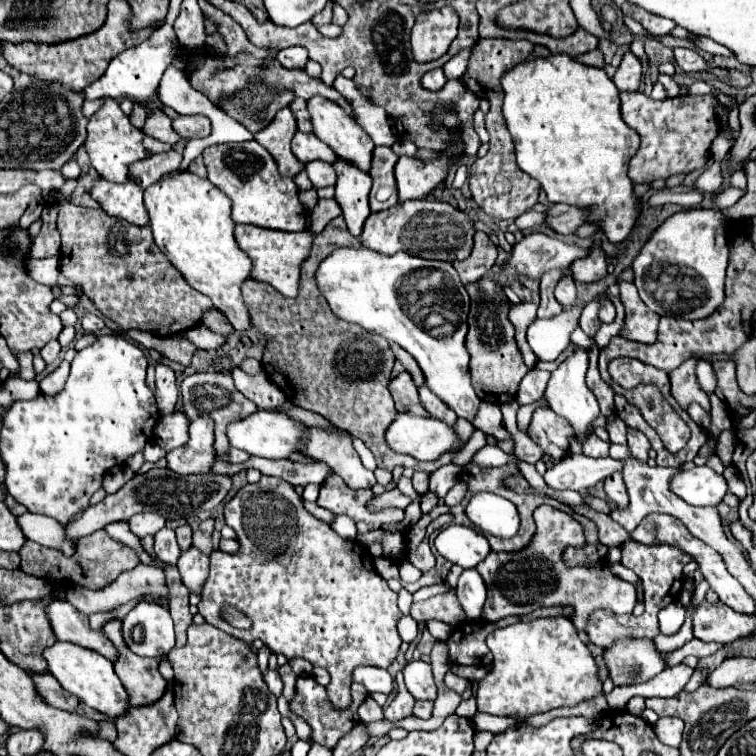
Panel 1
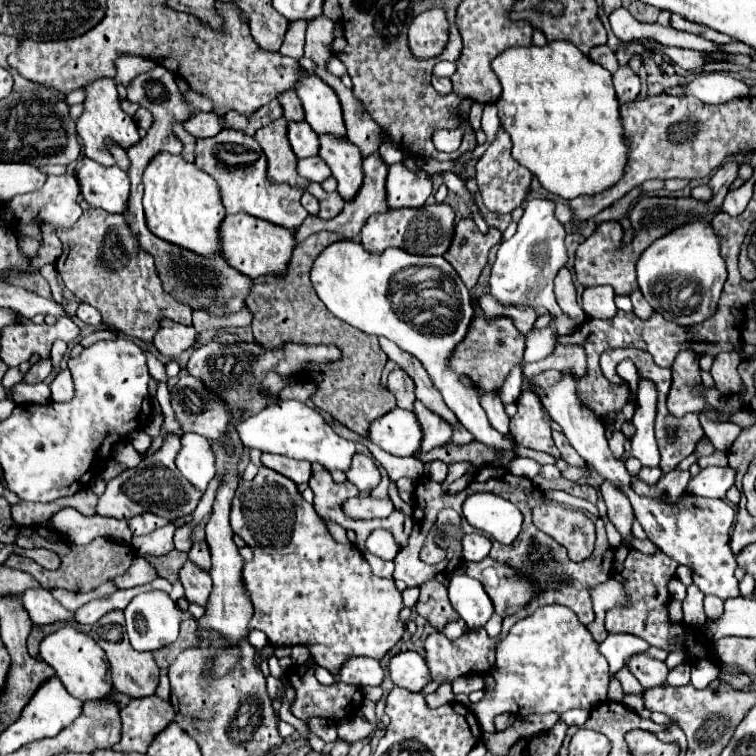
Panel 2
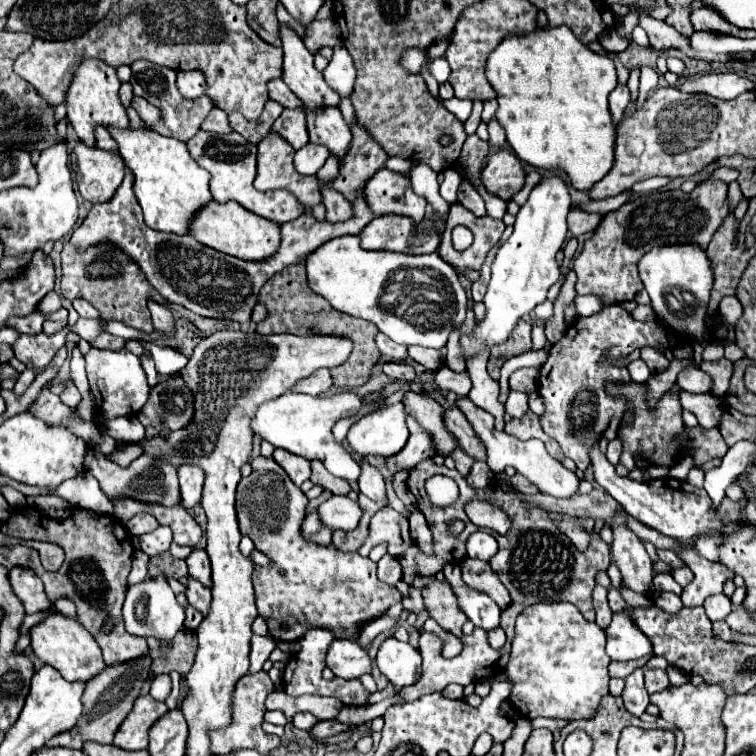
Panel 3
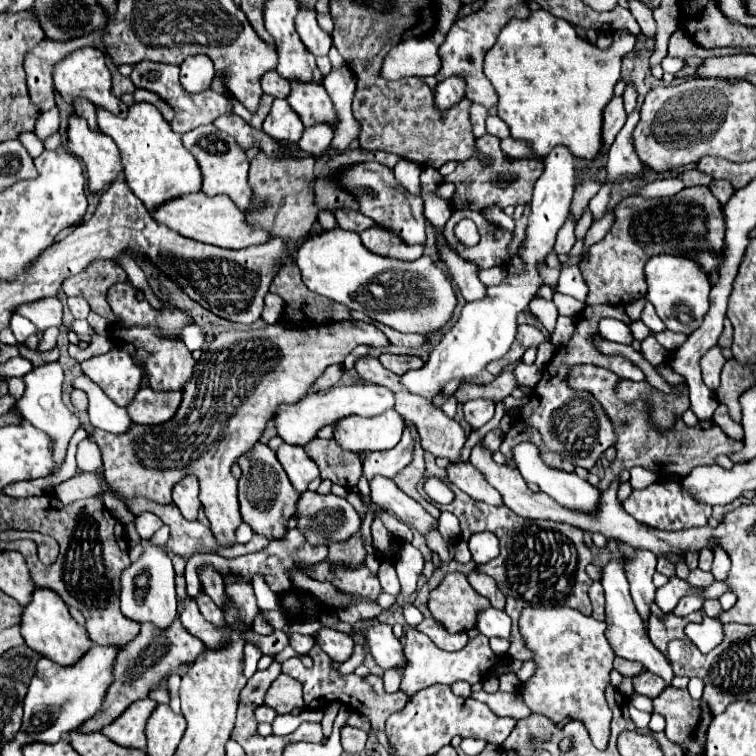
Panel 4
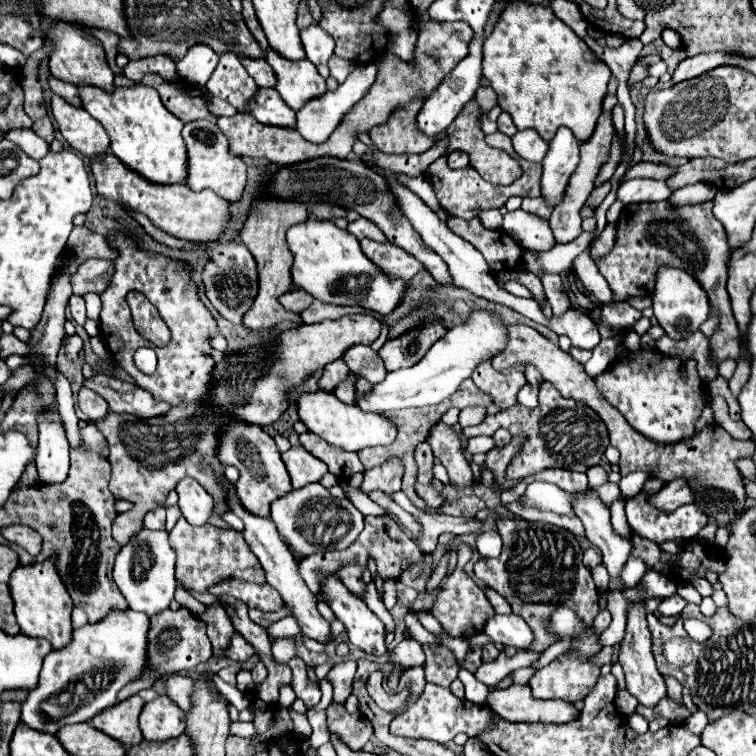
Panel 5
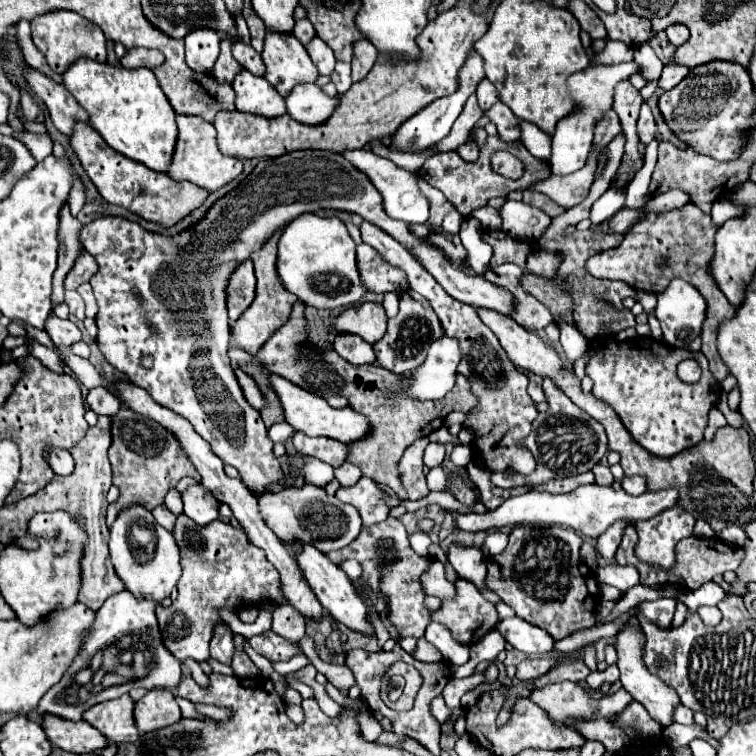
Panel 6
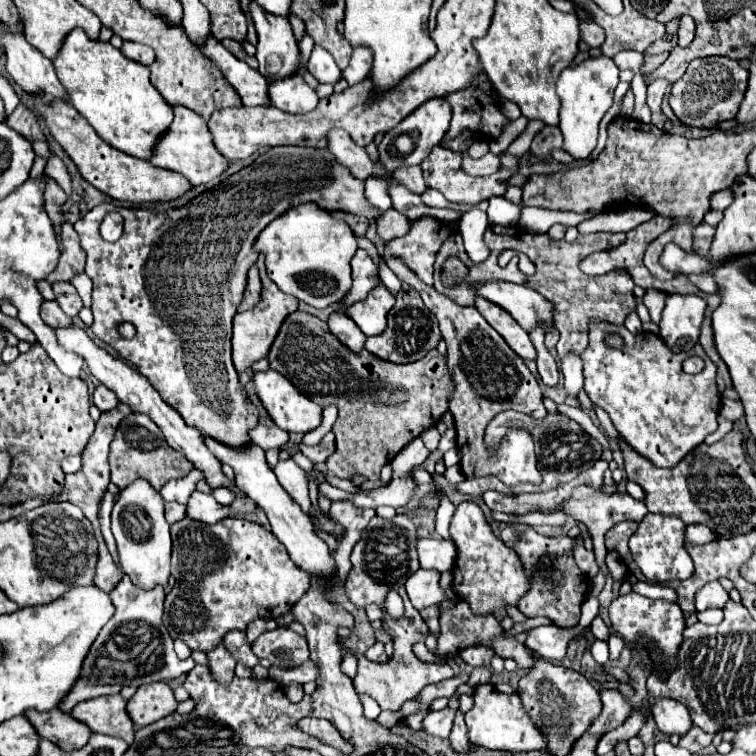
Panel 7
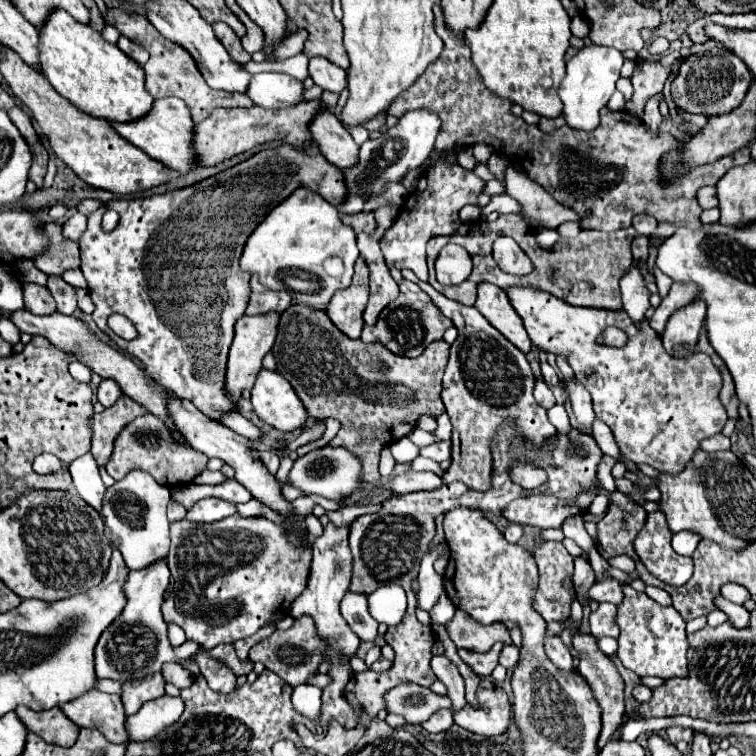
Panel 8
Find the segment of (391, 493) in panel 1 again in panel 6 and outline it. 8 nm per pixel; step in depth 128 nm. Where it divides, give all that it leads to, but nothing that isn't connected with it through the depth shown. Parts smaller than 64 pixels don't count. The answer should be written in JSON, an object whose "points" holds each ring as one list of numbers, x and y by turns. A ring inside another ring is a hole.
{"points":[[304,484,302,488,284,488,280,492,264,492,258,496,258,508,266,526,274,530,274,534,288,542,294,552,298,552,298,540,312,542,322,552,340,550,360,534,362,520,356,508,342,504,336,496,328,496,324,488,314,484]]}

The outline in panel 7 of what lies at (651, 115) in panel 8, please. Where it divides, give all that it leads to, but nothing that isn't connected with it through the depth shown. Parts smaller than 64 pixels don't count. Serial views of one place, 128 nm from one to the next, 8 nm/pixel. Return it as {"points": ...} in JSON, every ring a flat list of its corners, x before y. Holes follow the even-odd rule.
{"points":[[656,80,648,86,648,106,652,110,652,114,660,114,662,110,662,98,664,98,664,92,666,92,666,80]]}

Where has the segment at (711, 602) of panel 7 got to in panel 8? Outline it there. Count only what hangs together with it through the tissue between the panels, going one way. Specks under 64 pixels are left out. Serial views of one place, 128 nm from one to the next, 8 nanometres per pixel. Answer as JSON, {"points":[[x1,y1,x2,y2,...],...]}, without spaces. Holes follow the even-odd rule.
{"points":[[722,596,718,598,718,606,722,612,728,614,728,620,732,622,734,628,746,628,748,622,750,622,750,612,744,608,744,606,738,606,738,604,732,604,728,600,724,600]]}

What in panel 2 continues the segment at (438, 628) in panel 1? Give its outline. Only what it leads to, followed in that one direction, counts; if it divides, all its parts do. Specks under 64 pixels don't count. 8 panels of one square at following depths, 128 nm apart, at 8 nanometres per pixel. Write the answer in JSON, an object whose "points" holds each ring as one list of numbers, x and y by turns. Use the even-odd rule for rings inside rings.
{"points":[[456,620,456,622,450,622,450,624,444,628,444,634,454,640,454,638,462,636,462,634,466,632,466,628,468,628,468,626,466,626,462,620]]}

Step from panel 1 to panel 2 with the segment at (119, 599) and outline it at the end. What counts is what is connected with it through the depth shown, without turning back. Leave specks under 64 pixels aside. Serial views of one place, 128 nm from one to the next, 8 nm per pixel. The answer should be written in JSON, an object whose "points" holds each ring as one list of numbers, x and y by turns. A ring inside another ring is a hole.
{"points":[[136,556,134,558,134,564,130,566,130,570,124,574,124,576,118,576,114,578,116,586,118,588,132,588,132,586,140,586,140,584,148,584,156,578,156,570,142,558,142,556]]}

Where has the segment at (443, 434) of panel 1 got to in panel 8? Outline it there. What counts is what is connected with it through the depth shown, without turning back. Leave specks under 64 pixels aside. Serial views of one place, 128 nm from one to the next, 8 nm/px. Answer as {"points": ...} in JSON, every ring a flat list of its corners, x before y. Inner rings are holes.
{"points":[[262,368,256,376,252,388,252,406,258,418,282,432,292,432,302,428,308,412,300,404,294,388,286,384,286,378,280,372]]}

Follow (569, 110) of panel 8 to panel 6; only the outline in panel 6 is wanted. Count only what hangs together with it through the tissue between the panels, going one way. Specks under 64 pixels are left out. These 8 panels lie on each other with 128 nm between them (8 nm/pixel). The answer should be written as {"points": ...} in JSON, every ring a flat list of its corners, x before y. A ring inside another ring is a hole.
{"points":[[633,61,628,64,618,64,618,66,598,64,598,66,588,66,586,70,574,72,568,78,566,88,568,88,570,100,574,102,574,110,558,122,556,132,552,136,552,156,550,156,552,174,570,174,570,172,580,170,586,164,590,148,592,148,596,124,612,108,614,88,618,86,618,82,626,80,630,74,636,74,639,70,640,67]]}

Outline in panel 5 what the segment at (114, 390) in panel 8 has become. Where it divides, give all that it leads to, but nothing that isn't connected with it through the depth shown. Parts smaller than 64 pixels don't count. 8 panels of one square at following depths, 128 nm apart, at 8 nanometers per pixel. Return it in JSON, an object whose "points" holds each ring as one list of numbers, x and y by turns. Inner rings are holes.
{"points":[[82,388,78,392,78,406,90,418,90,422,96,422,96,420,104,418,108,414,108,410,110,410,106,400,102,396,98,396,96,392,88,390,88,388]]}

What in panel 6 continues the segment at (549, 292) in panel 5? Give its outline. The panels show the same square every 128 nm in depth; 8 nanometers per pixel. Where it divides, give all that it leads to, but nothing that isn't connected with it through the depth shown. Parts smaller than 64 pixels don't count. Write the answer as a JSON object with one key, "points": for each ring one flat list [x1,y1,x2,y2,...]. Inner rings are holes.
{"points":[[560,324,560,344,564,348,564,354,568,358,570,364,574,364,588,348,588,342,584,340,584,336,578,336,578,330,570,328,568,324]]}

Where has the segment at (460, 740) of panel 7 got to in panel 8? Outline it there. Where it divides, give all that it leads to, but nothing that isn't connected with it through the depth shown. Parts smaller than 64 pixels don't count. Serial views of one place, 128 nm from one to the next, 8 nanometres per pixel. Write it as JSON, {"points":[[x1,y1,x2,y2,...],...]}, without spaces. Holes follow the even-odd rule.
{"points":[[442,654,442,656,432,656,432,670,436,678,446,684,448,696,452,700,452,708,454,710,462,708,462,704,466,704,466,698,464,698,464,680,458,668]]}

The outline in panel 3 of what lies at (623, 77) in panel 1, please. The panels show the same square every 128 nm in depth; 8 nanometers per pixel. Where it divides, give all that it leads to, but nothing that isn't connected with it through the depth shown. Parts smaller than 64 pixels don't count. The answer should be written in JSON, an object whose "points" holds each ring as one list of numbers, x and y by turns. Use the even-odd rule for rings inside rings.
{"points":[[616,86,616,90,612,90,610,100,608,100,608,104,610,104,610,114,612,114,612,120,614,120,614,126,618,126,618,122,622,120,628,102,630,102,630,92,628,92,628,88,626,88,626,86]]}

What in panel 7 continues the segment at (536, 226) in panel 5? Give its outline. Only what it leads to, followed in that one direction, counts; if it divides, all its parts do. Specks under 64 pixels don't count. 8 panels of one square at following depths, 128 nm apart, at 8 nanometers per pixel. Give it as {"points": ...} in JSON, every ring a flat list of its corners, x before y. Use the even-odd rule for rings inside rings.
{"points":[[494,196,488,200,488,222,502,224,502,226,514,226,514,224,518,224,520,208,522,206,516,206,502,196,498,196,498,198]]}

